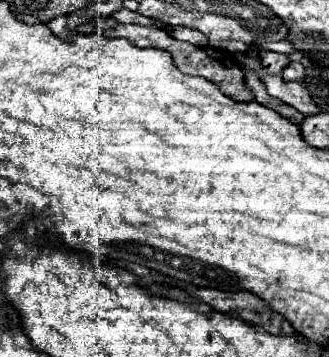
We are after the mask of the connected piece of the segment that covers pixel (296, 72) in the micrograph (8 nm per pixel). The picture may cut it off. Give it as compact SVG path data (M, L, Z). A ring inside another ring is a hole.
M291 61L291 63L289 63L289 67L283 71L283 79L285 79L285 81L289 81L289 79L297 79L297 81L305 79L303 65L301 65L299 61Z

